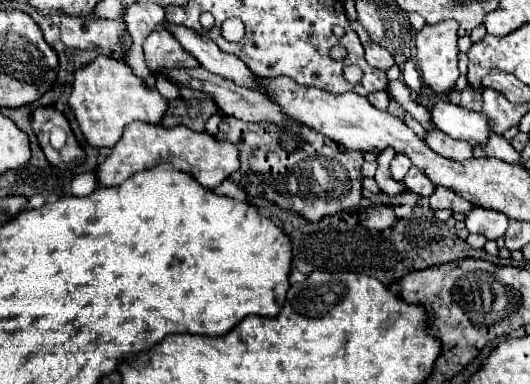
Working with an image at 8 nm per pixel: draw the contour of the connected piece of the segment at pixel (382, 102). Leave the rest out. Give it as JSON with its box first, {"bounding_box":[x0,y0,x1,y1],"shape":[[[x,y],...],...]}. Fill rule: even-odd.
{"bounding_box":[368,90,390,110],"shape":[[[382,90],[382,92],[372,92],[372,94],[368,94],[368,100],[376,106],[376,108],[380,108],[380,110],[386,110],[388,108],[388,104],[390,104],[390,96]]]}

